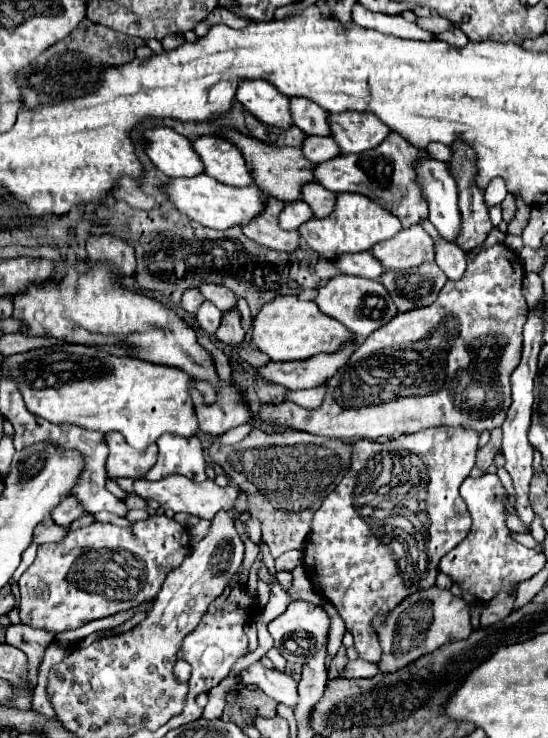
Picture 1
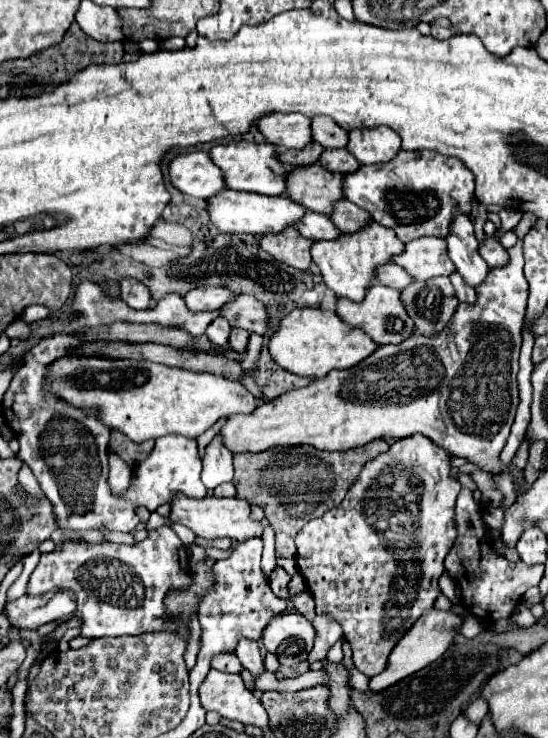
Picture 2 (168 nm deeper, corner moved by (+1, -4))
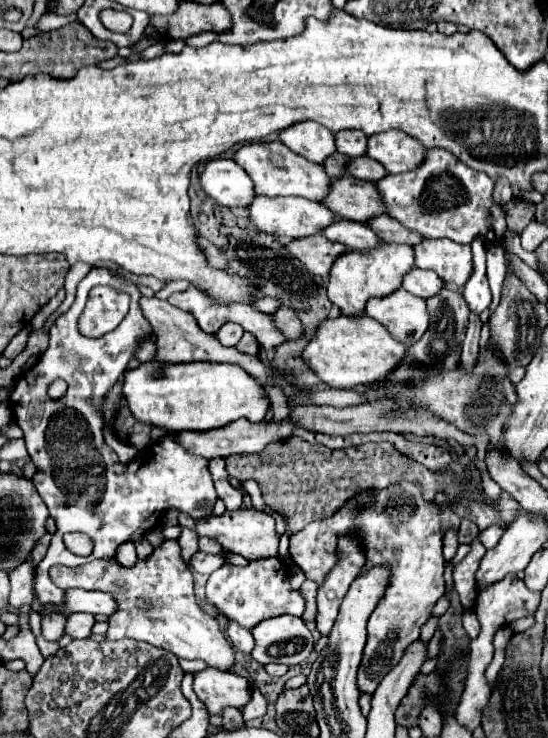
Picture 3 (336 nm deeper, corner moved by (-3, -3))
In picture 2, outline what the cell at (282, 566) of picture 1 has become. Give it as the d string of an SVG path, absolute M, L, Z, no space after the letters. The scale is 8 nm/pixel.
M274 569L272 575L270 575L270 587L274 591L276 597L280 599L288 599L288 581L290 581L290 575L284 571L284 569Z

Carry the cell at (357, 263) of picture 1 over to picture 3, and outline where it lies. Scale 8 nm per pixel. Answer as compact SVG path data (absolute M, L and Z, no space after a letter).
M416 266L410 272L406 272L402 278L402 288L412 292L414 296L420 296L420 298L434 296L434 292L438 292L438 288L442 288L442 286L444 284L436 272L420 270Z

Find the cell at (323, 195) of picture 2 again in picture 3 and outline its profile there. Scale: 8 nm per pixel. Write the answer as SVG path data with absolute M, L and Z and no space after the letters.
M342 174L330 184L330 192L322 204L336 216L354 222L366 222L386 212L378 200L378 192L374 192L374 184L350 174Z

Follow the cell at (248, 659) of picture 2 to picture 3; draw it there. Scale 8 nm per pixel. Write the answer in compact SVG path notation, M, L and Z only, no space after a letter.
M230 622L230 624L228 624L228 636L232 636L232 644L234 644L240 652L250 654L250 652L254 650L254 636L252 636L250 630L246 630L246 628Z

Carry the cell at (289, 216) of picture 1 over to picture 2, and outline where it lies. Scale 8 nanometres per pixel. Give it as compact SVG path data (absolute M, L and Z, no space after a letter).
M308 211L296 227L304 237L310 237L316 241L320 241L320 239L332 241L342 235L342 231L330 221L330 217L322 215L322 213L314 213L314 211Z

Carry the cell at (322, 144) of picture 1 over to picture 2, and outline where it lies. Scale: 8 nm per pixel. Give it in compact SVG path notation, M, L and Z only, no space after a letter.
M326 149L320 157L320 165L330 169L330 171L336 171L336 173L354 173L354 169L360 167L360 163L356 161L354 155L350 155L346 149Z

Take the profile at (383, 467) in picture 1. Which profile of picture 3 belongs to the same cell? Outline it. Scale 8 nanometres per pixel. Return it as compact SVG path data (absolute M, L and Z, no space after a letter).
M400 480L396 484L390 484L388 488L376 490L374 492L374 504L358 506L354 500L348 500L340 508L338 514L334 514L326 520L308 524L294 538L290 538L290 556L292 556L294 564L298 564L300 570L304 572L304 576L314 580L316 584L324 584L330 570L338 564L338 538L340 536L360 538L360 542L364 546L364 556L366 556L366 564L362 566L360 576L366 574L368 570L372 570L374 566L386 566L390 570L386 592L378 600L376 608L374 608L374 612L370 614L370 620L368 620L368 642L366 642L366 648L364 648L362 668L358 670L358 688L362 692L374 692L376 686L380 684L380 680L398 664L404 650L420 636L422 624L430 618L436 602L444 594L444 566L446 566L446 560L442 556L442 522L440 522L440 514L442 514L442 510L436 504L424 500L422 486L418 482Z

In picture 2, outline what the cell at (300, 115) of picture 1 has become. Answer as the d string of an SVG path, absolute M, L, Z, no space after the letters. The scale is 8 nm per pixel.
M330 117L312 119L312 137L324 149L340 149L348 145L348 131L336 125Z

